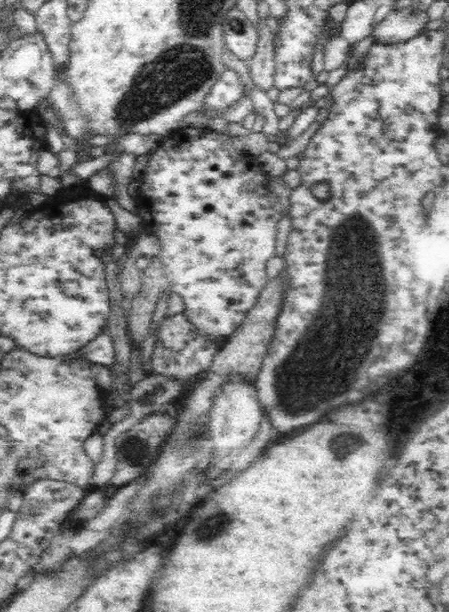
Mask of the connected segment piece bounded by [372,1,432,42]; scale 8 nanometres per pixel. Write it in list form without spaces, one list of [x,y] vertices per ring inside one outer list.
[[[404,1],[401,8],[394,9],[380,24],[376,25],[372,35],[381,42],[404,42],[420,35],[420,30],[432,19],[429,11],[418,11]]]

